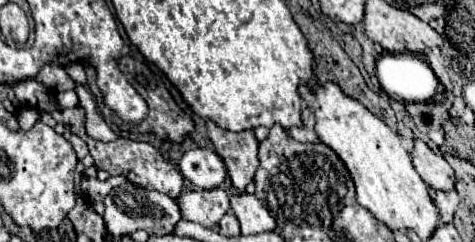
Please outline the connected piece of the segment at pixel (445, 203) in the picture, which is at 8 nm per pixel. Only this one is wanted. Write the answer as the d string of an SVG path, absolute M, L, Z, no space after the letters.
M428 187L428 191L430 191L430 199L434 199L434 205L440 211L442 223L452 223L454 211L458 207L458 193L456 191L438 191L434 187Z

